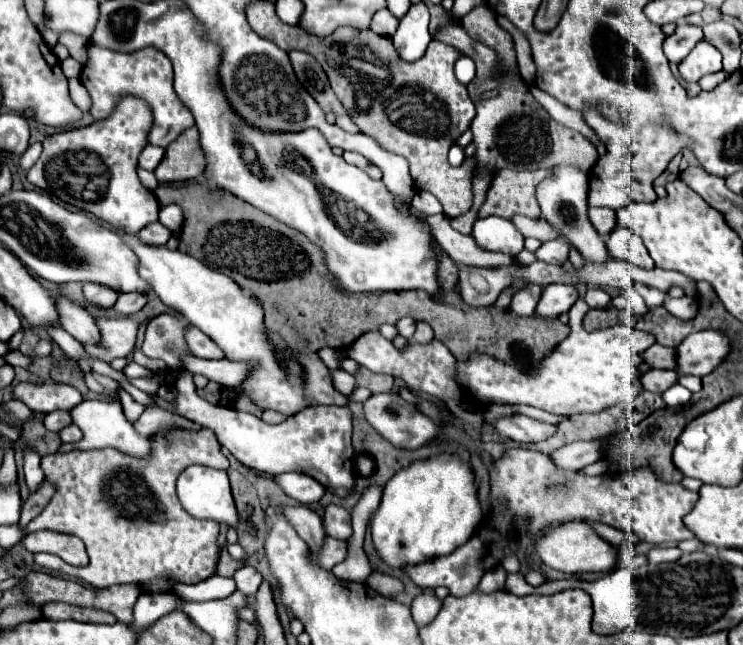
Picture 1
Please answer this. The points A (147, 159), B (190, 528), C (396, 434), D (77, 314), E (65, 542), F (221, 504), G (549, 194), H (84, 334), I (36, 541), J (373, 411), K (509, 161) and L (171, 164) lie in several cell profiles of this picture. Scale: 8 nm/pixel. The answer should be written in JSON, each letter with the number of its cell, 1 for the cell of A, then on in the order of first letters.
{"A":1,"B":2,"C":3,"D":4,"E":5,"F":6,"G":7,"H":4,"I":5,"J":3,"K":8,"L":9}

